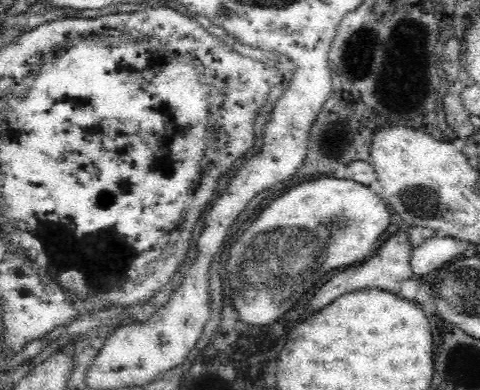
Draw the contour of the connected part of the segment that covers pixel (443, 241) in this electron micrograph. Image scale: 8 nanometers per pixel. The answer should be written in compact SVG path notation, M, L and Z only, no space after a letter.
M436 234L415 247L409 257L413 276L426 275L453 259L462 257L462 243L464 242L456 238Z

